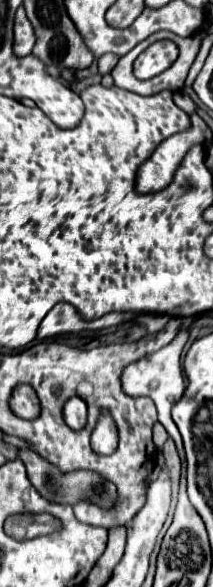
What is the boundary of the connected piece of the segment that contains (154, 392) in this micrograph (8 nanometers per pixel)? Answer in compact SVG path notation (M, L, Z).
M180 332L176 334L174 342L162 350L158 350L156 354L150 354L130 366L124 368L122 374L122 386L126 390L126 394L132 394L132 397L150 396L158 408L158 422L166 428L166 430L176 430L176 424L170 418L170 408L182 398L184 394L184 374L182 374L182 366L180 366L180 354L182 348L188 340L188 332Z

